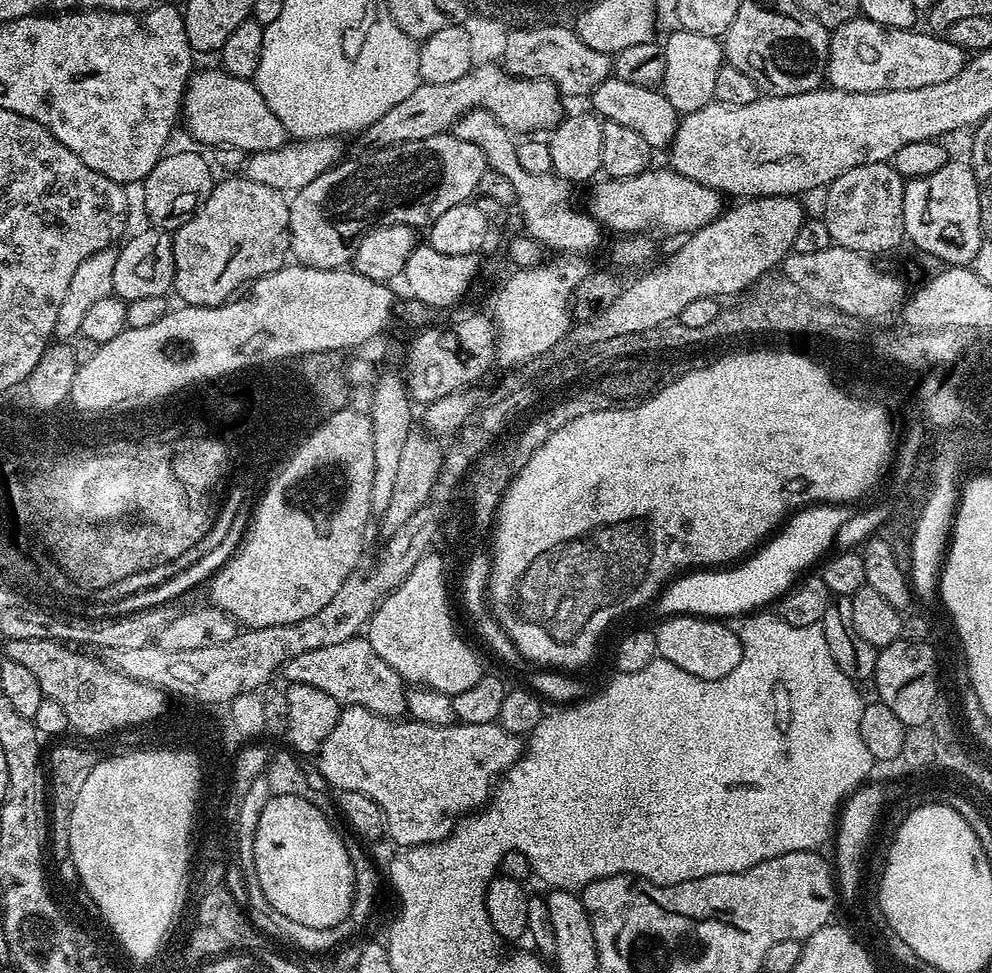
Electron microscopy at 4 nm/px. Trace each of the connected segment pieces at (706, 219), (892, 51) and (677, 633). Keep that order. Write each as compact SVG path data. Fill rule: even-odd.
M649 167L647 172L639 172L630 178L601 179L586 205L588 215L607 231L609 228L612 232L620 232L616 234L644 234L649 231L647 228L691 234L720 215L721 193L715 192L710 186L702 186L702 182L694 182L673 172L671 167L656 167Z
M863 18L831 29L828 38L827 83L843 92L918 90L918 86L934 86L937 82L947 82L949 78L954 78L954 74L958 74L958 70L964 68L966 53L963 48L954 46L954 42L950 42L943 35L933 34L927 30L916 31L912 28L878 26L878 22L870 22Z
M695 614L670 616L663 621L661 628L655 629L656 651L659 659L674 662L678 670L686 670L686 674L694 674L694 678L717 680L726 678L738 662L742 662L742 642L739 631L727 628L727 623L716 618L705 618Z

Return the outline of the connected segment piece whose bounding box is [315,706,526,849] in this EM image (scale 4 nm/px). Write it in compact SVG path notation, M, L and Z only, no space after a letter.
M344 706L340 709L338 722L334 722L334 730L330 730L330 734L326 734L326 740L322 742L322 746L315 760L317 759L316 764L320 767L321 774L324 775L325 782L323 781L323 783L329 789L336 788L335 791L337 793L361 792L362 794L366 794L366 798L378 802L378 806L384 815L384 827L386 829L387 839L389 841L392 839L394 843L400 844L396 846L406 849L413 848L414 846L422 846L423 844L437 844L439 840L446 839L452 833L457 820L483 808L488 803L498 778L503 776L509 768L515 766L517 760L524 755L525 747L525 741L521 737L510 734L506 729L500 727L499 723L462 724L457 722L447 724L446 726L426 726L422 722L411 718L379 716L362 706Z

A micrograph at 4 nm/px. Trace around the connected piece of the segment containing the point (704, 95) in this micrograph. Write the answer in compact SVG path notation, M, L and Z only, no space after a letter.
M675 30L663 41L666 74L662 91L670 98L670 106L681 114L702 110L714 101L714 85L718 70L725 64L724 45L717 37Z

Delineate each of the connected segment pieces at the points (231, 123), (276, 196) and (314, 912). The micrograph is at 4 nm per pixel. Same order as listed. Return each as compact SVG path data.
M219 67L193 71L188 77L182 105L182 124L200 144L237 147L247 154L262 150L278 150L289 143L288 131L278 122L274 110L266 106L266 98L252 80L234 78Z
M247 178L224 179L228 180L219 181L210 198L172 236L174 292L193 308L225 304L252 281L284 267L290 256L289 197Z
M271 795L254 834L254 867L262 893L279 914L303 926L338 926L352 905L354 856L328 818L306 798Z

